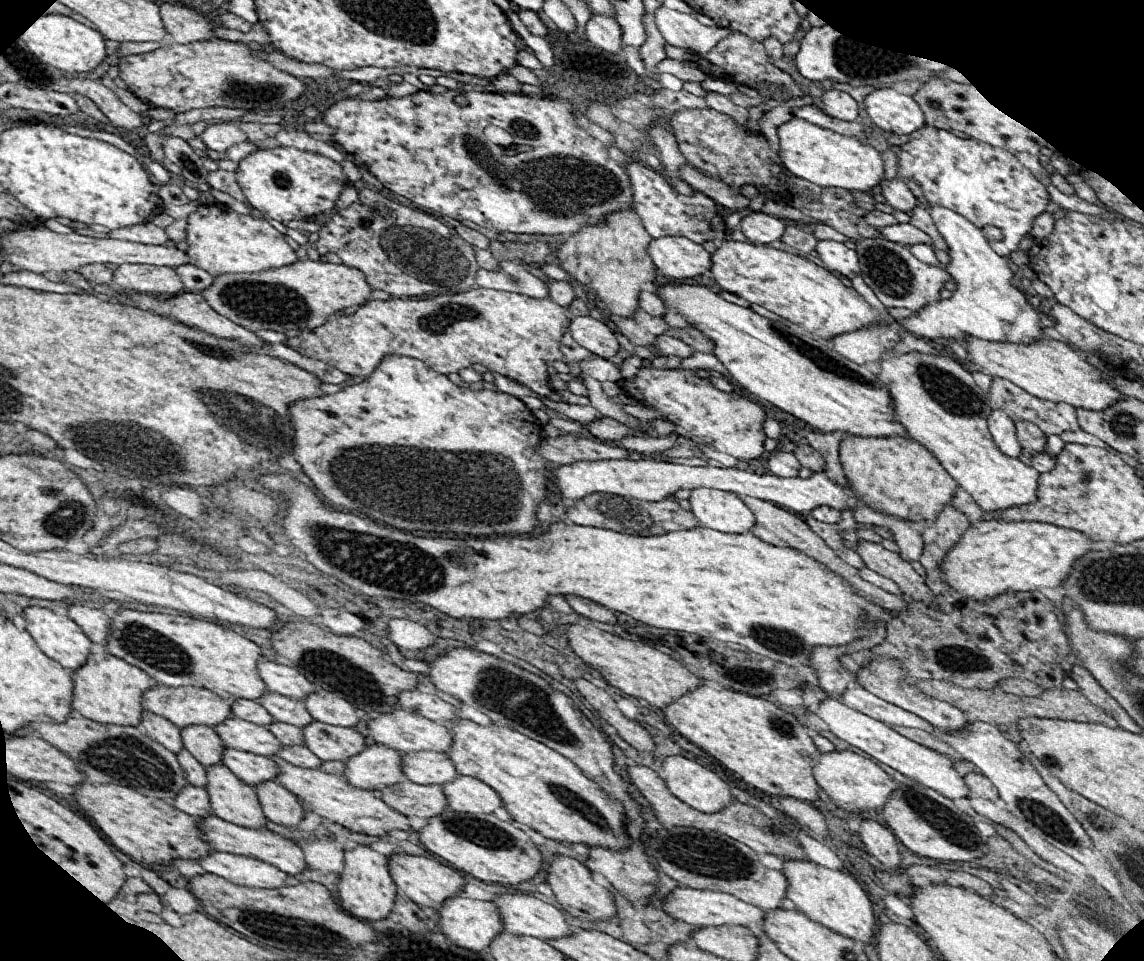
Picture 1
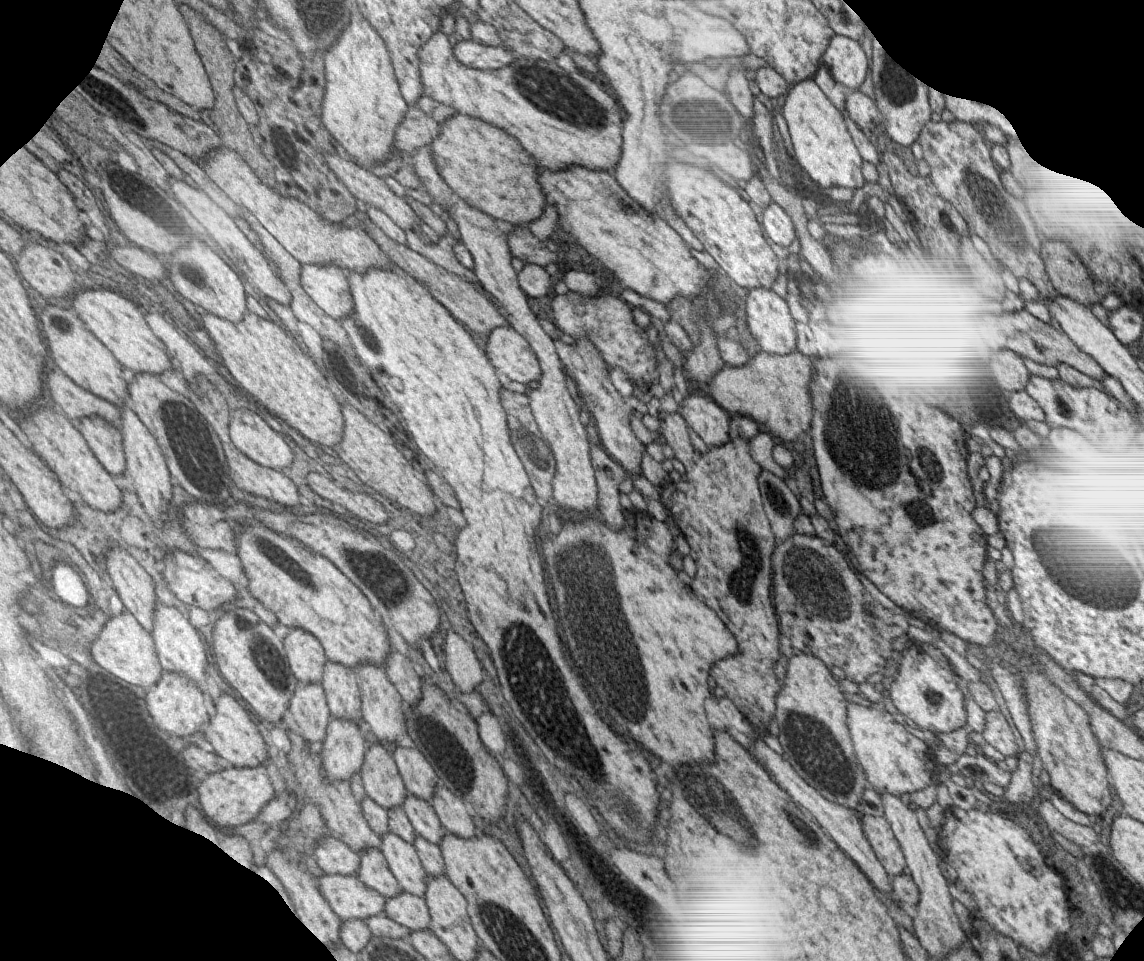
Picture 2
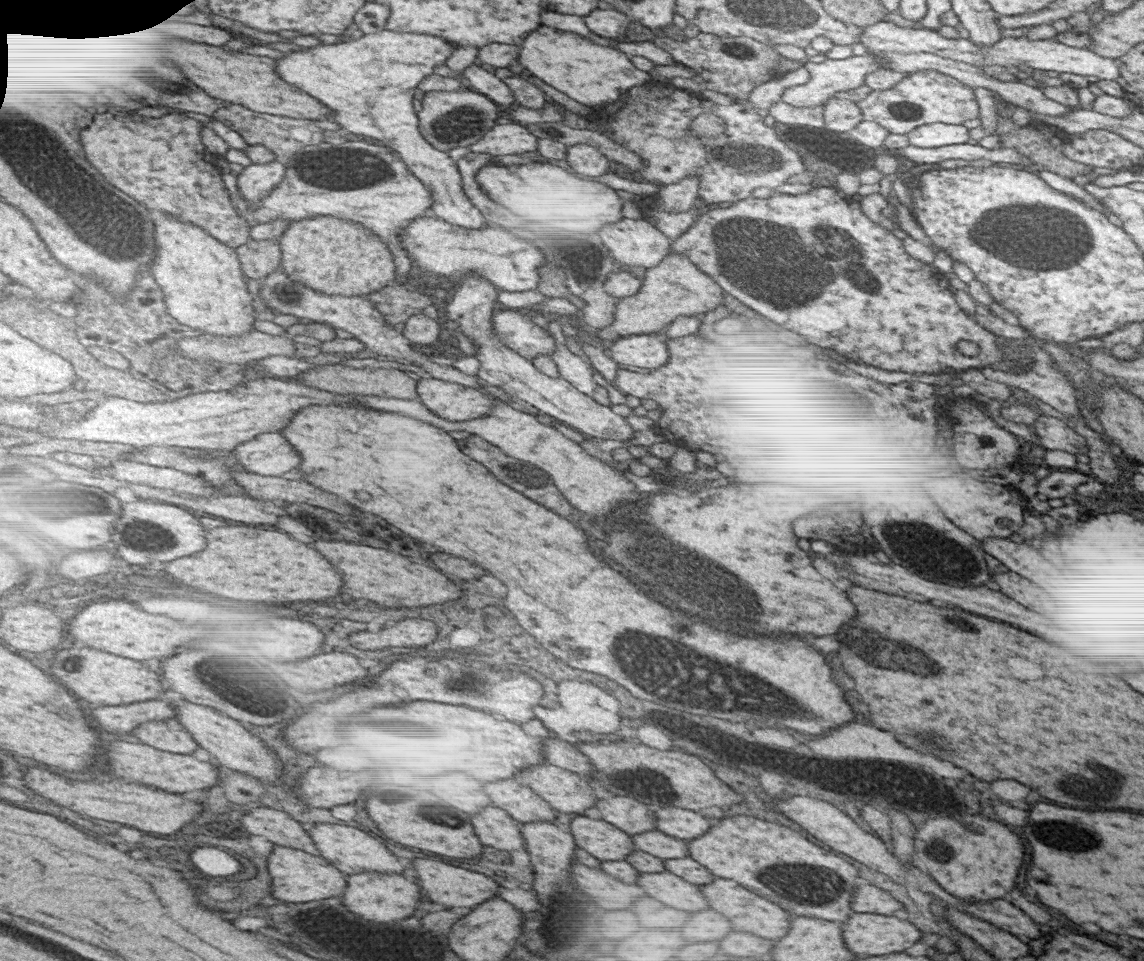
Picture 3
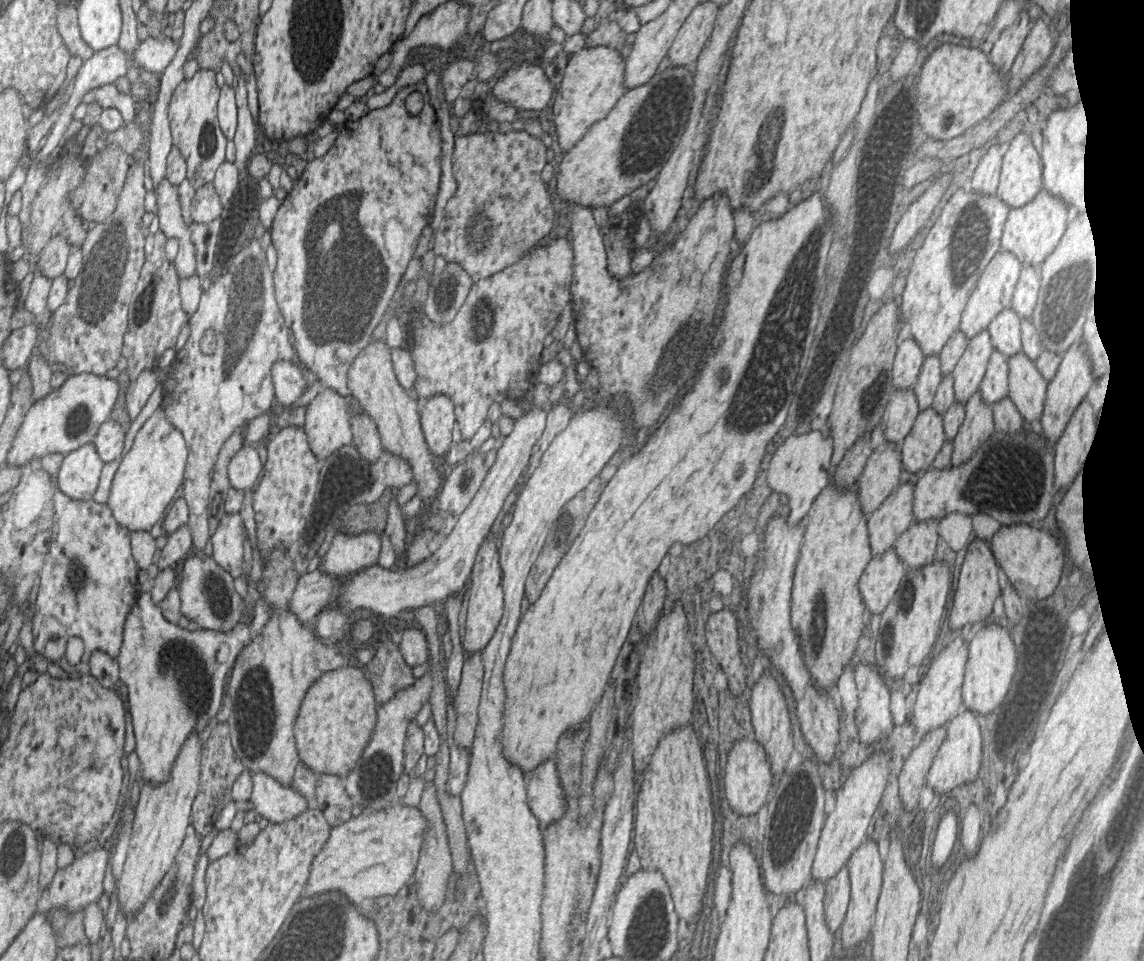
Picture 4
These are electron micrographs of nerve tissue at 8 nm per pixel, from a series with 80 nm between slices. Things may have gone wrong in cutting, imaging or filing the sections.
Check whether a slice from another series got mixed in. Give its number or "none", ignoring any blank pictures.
none

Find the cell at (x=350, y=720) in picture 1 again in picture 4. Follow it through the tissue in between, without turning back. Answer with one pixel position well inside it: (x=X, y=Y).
(x=901, y=410)

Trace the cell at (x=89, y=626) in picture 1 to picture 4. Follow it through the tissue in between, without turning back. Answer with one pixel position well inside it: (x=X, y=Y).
(x=987, y=178)

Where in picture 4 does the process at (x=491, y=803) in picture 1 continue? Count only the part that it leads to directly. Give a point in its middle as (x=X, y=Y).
(x=878, y=584)

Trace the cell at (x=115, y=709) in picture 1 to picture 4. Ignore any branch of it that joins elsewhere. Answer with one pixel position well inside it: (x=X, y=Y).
(x=1033, y=230)

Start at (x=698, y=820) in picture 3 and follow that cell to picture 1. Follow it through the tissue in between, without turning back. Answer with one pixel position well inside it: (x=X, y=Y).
(x=285, y=680)

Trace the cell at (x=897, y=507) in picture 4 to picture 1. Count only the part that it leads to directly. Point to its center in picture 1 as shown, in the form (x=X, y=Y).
(x=426, y=767)

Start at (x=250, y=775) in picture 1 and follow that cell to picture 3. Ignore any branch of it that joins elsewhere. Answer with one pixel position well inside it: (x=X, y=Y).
(x=651, y=914)

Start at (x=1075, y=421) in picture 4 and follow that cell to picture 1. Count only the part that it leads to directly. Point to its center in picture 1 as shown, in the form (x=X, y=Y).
(x=246, y=870)

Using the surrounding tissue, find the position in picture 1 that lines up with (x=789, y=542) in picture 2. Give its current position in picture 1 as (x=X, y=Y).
(x=468, y=271)

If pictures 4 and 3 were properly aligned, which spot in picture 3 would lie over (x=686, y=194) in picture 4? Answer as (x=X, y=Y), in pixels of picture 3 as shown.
(x=867, y=586)

